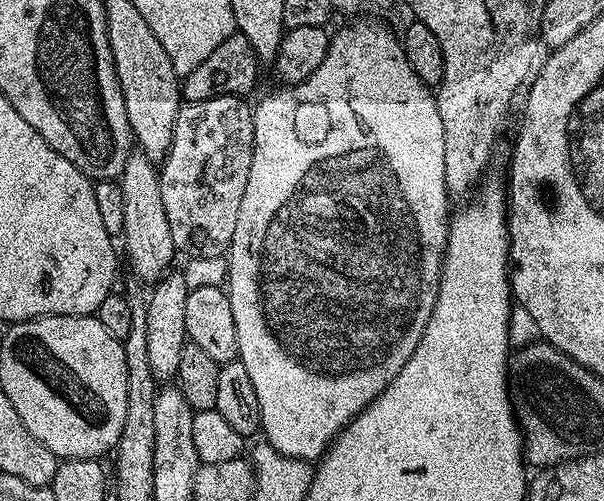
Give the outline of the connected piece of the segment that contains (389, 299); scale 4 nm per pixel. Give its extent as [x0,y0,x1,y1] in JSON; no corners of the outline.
[228,23,448,462]

